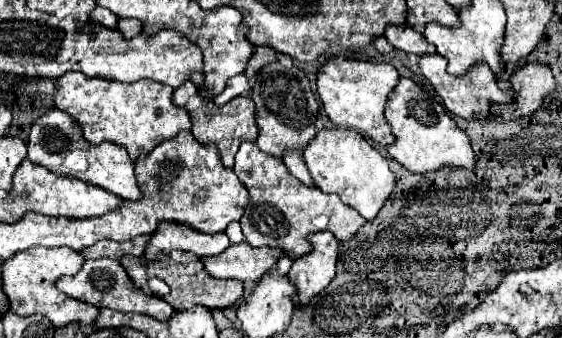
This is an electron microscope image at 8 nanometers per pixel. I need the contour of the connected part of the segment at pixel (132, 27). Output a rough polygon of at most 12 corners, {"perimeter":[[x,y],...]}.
{"perimeter":[[119,18],[117,30],[127,38],[141,32],[141,22],[135,18]]}

